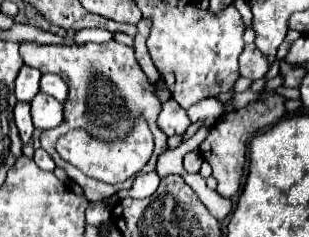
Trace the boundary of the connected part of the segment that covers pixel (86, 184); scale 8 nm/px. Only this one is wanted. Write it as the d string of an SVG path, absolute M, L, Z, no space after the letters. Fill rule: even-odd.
M107 41L107 43L87 43L87 45L35 45L35 43L21 43L21 57L25 61L25 65L39 69L41 73L57 73L65 79L67 87L69 87L69 99L65 101L65 119L59 127L53 127L49 131L41 133L41 147L53 157L55 165L65 169L65 173L69 175L69 179L73 179L85 193L85 197L89 201L102 201L106 197L111 197L119 189L127 189L131 187L134 178L129 178L119 186L95 181L87 175L83 175L77 167L65 163L57 151L55 151L55 141L65 135L67 131L73 129L87 129L93 131L95 135L103 137L103 139L115 139L119 135L123 135L137 113L141 113L153 133L153 141L155 141L155 149L153 155L149 159L149 163L143 167L141 174L148 173L155 169L155 161L157 157L167 149L167 137L165 133L157 127L157 115L161 113L161 101L153 95L153 85L149 85L145 73L141 71L133 49L125 47L121 43L115 41Z

